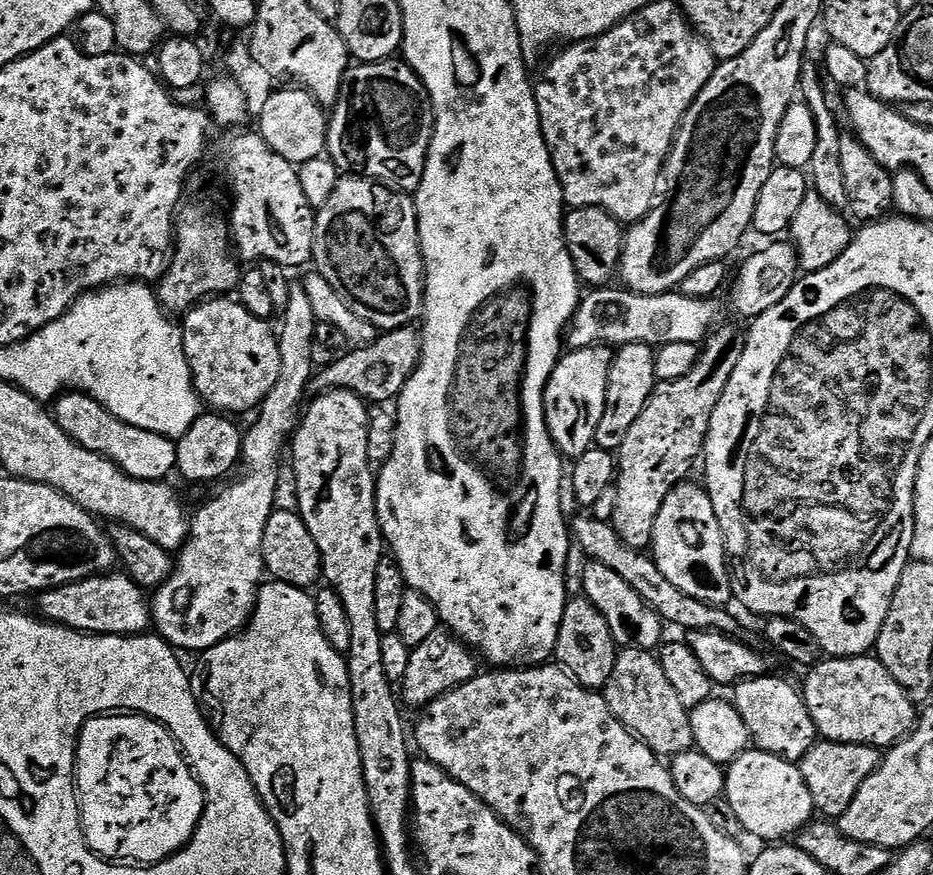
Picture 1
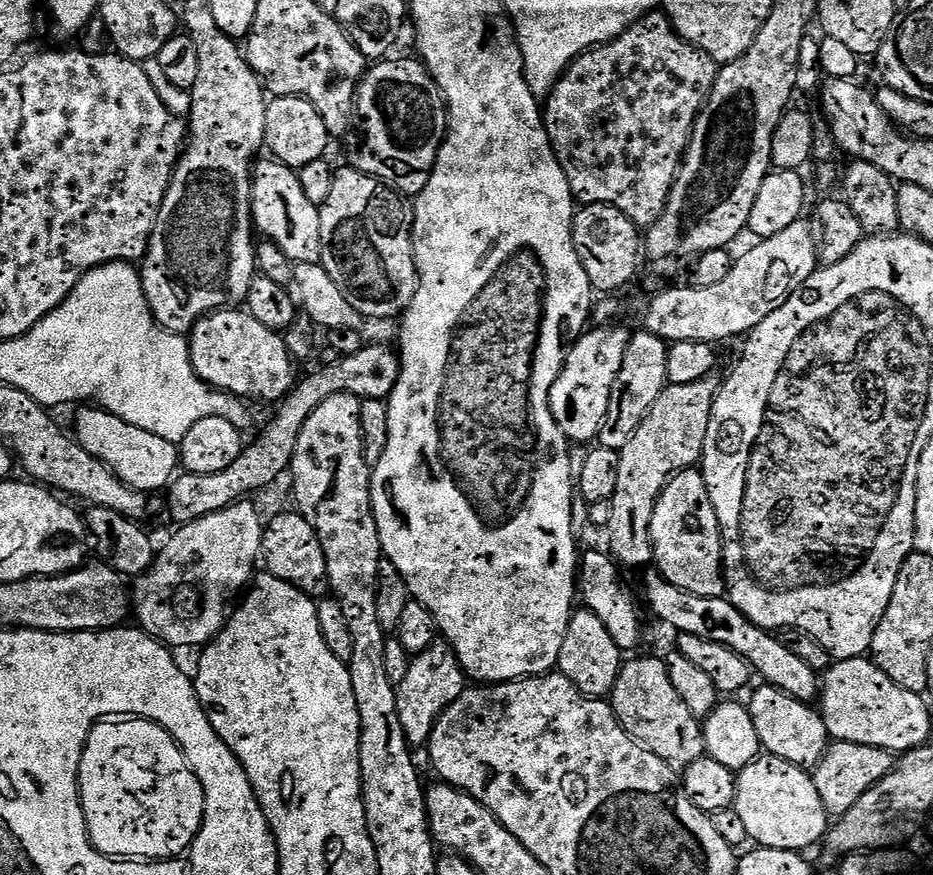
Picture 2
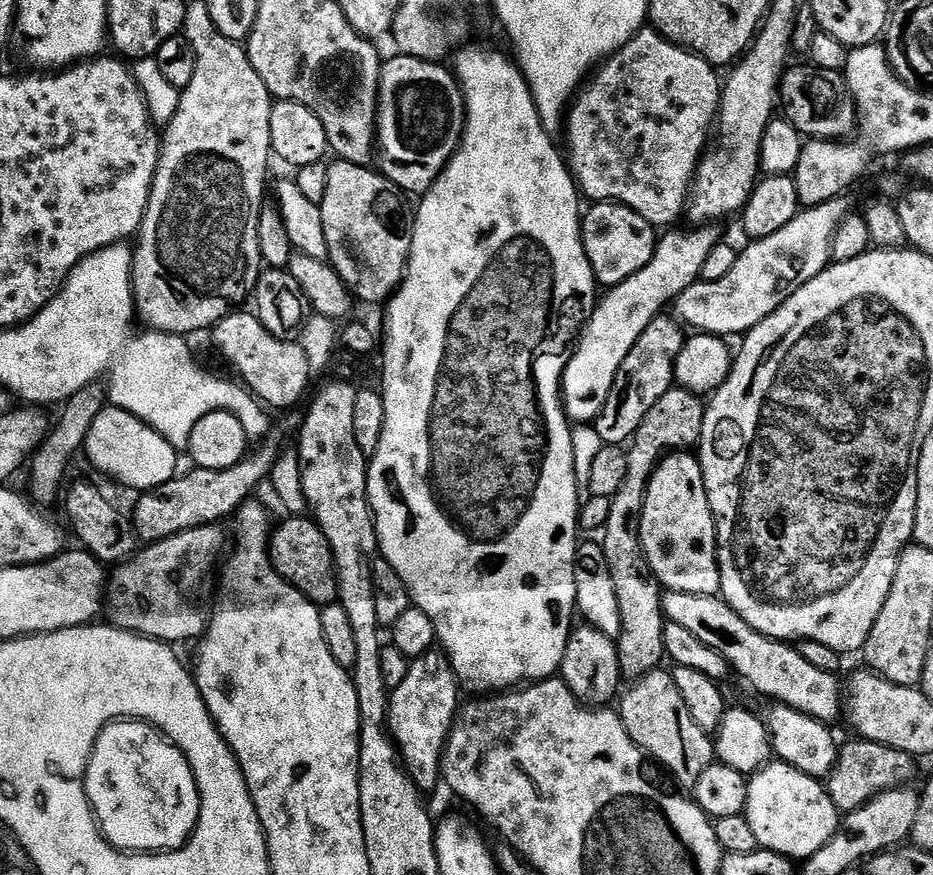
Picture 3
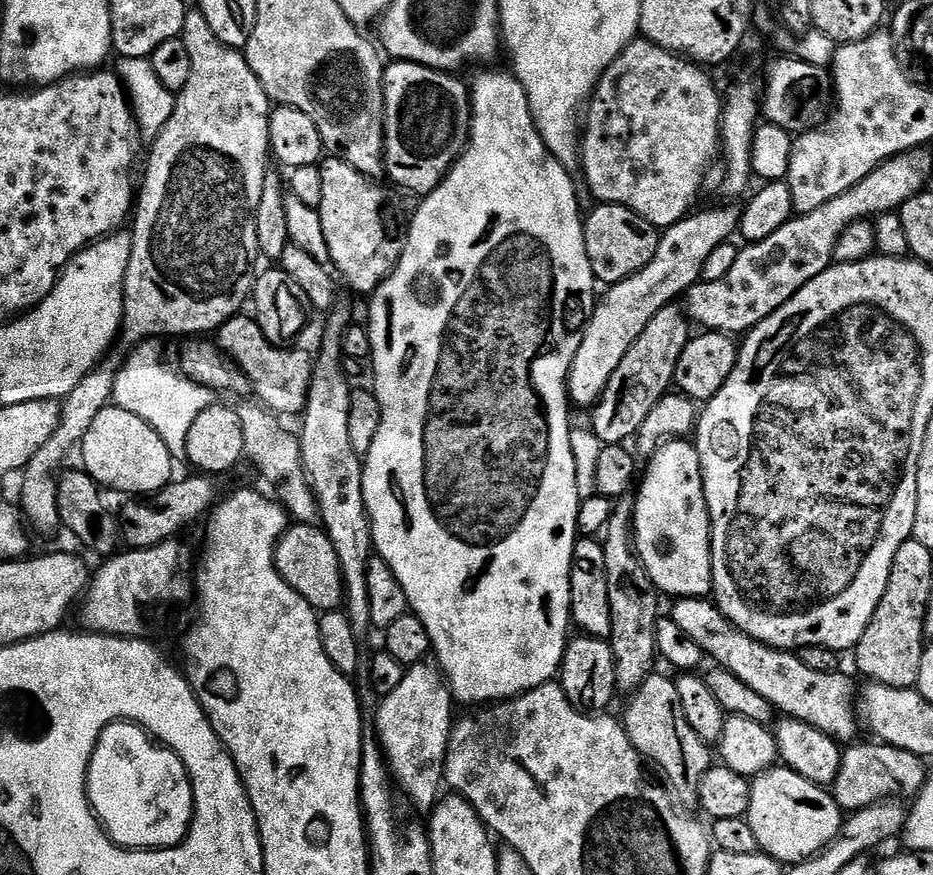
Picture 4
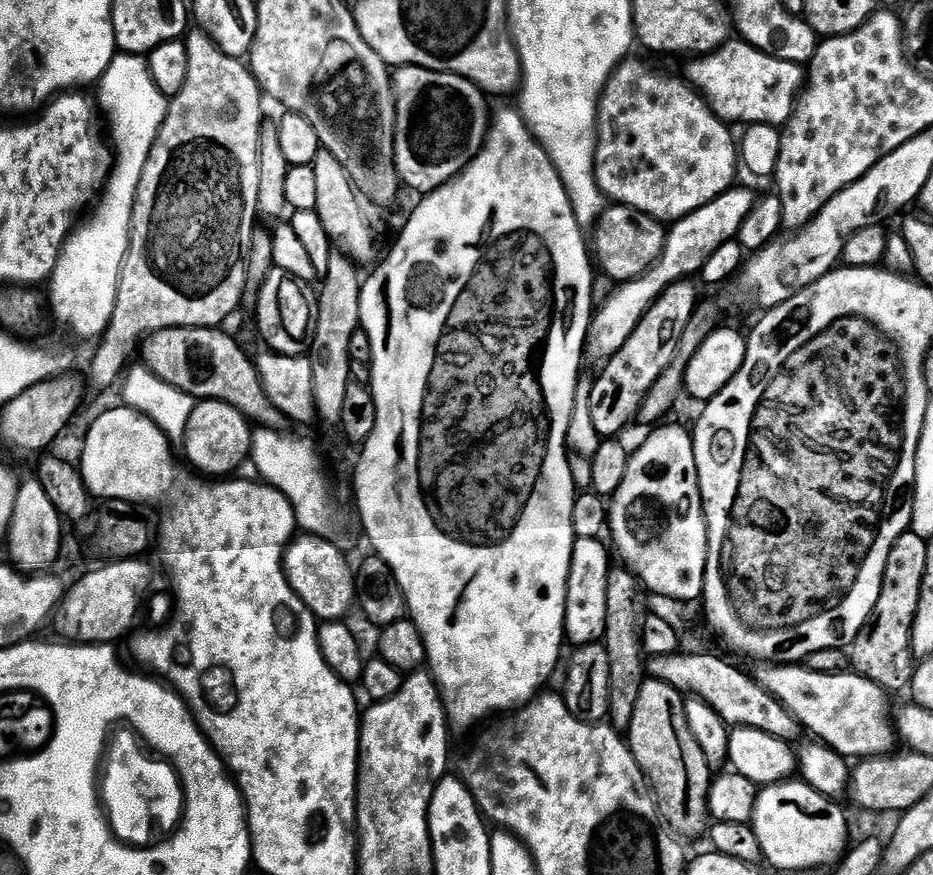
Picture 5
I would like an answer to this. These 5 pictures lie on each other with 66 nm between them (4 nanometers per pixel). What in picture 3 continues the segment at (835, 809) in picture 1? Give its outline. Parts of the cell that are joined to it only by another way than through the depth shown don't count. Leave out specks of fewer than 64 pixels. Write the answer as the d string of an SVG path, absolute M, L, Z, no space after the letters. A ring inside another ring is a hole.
M852 738L845 748L843 745L836 753L836 763L826 777L828 794L841 814L853 812L878 794L905 785L912 776L912 764L913 757L905 752L869 740Z

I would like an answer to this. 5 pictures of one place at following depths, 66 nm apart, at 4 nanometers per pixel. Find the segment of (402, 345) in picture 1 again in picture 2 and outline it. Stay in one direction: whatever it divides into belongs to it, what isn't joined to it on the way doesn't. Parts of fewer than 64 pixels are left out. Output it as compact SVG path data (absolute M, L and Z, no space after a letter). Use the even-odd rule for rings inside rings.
M365 343L357 353L349 356L332 358L329 364L313 370L309 376L295 381L294 387L283 400L279 401L276 417L264 428L264 433L245 447L226 466L226 470L218 470L218 474L194 474L184 472L177 475L166 489L168 495L168 516L173 525L189 524L198 518L206 518L206 514L214 514L231 504L251 497L251 492L260 492L268 488L280 475L287 473L292 467L294 450L298 446L298 434L302 434L302 426L306 426L306 418L326 398L338 394L359 396L361 400L387 401L400 373L400 358L384 344Z

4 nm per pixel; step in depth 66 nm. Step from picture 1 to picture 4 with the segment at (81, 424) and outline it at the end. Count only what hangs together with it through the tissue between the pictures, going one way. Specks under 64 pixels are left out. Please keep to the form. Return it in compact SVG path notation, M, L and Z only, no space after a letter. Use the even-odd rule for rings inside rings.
M115 406L104 408L102 414L98 414L98 418L94 418L94 426L90 426L90 430L84 439L83 451L83 471L94 477L96 483L104 490L113 488L116 492L148 492L144 494L156 494L152 492L158 491L159 488L160 491L167 489L173 479L172 467L174 467L174 461L166 442L162 442L159 434L149 424L142 422L142 418L138 418L134 414Z

